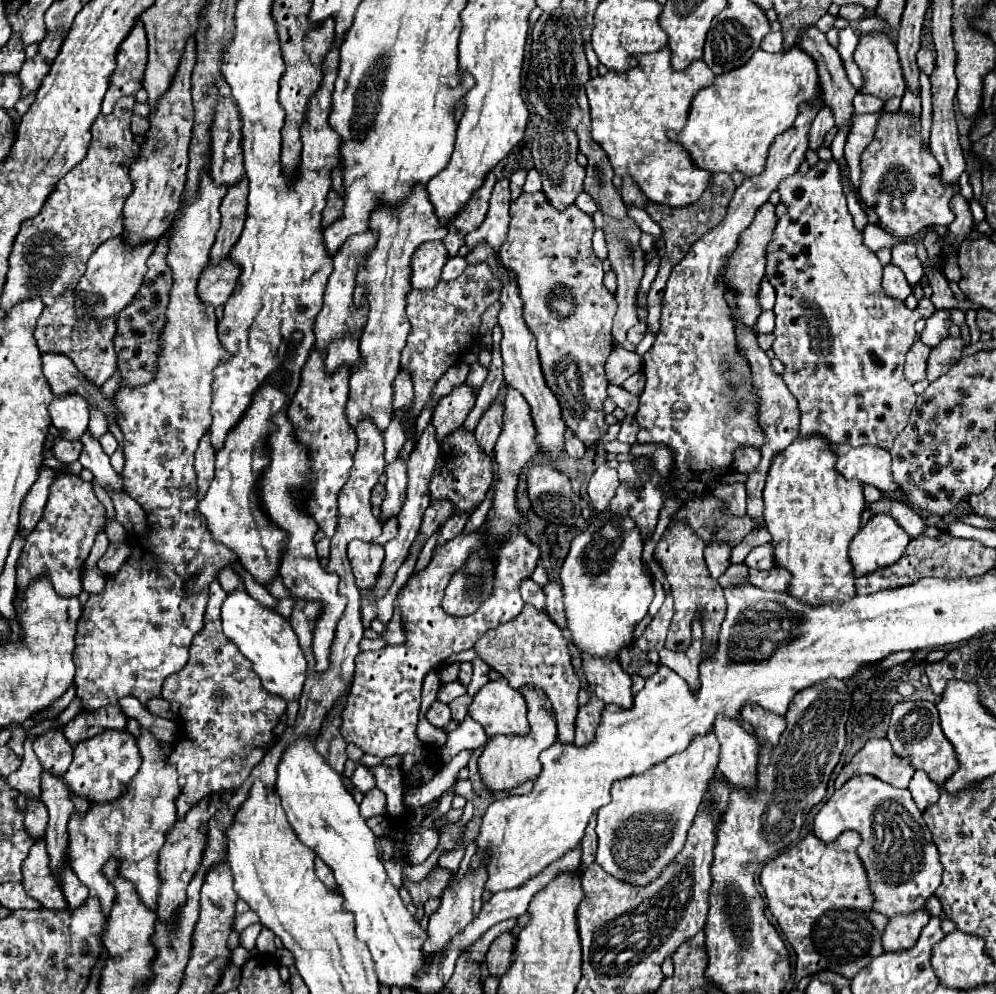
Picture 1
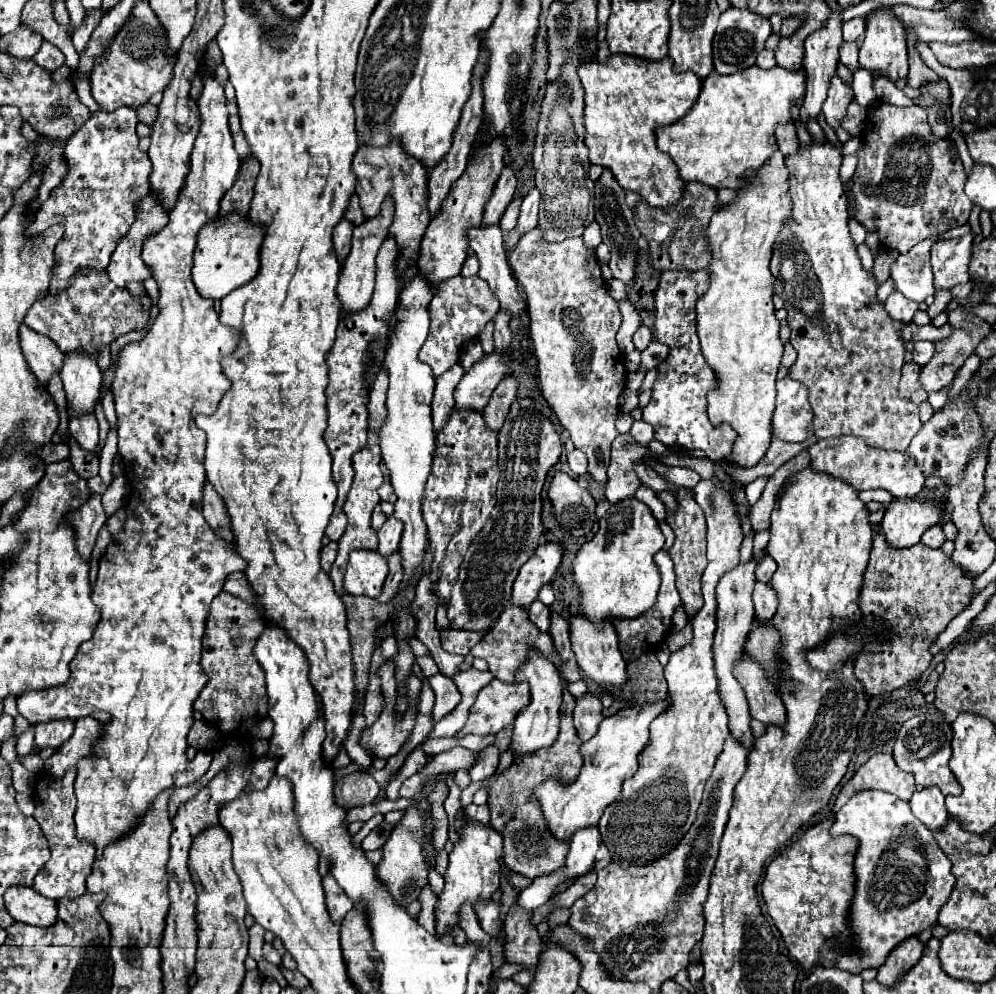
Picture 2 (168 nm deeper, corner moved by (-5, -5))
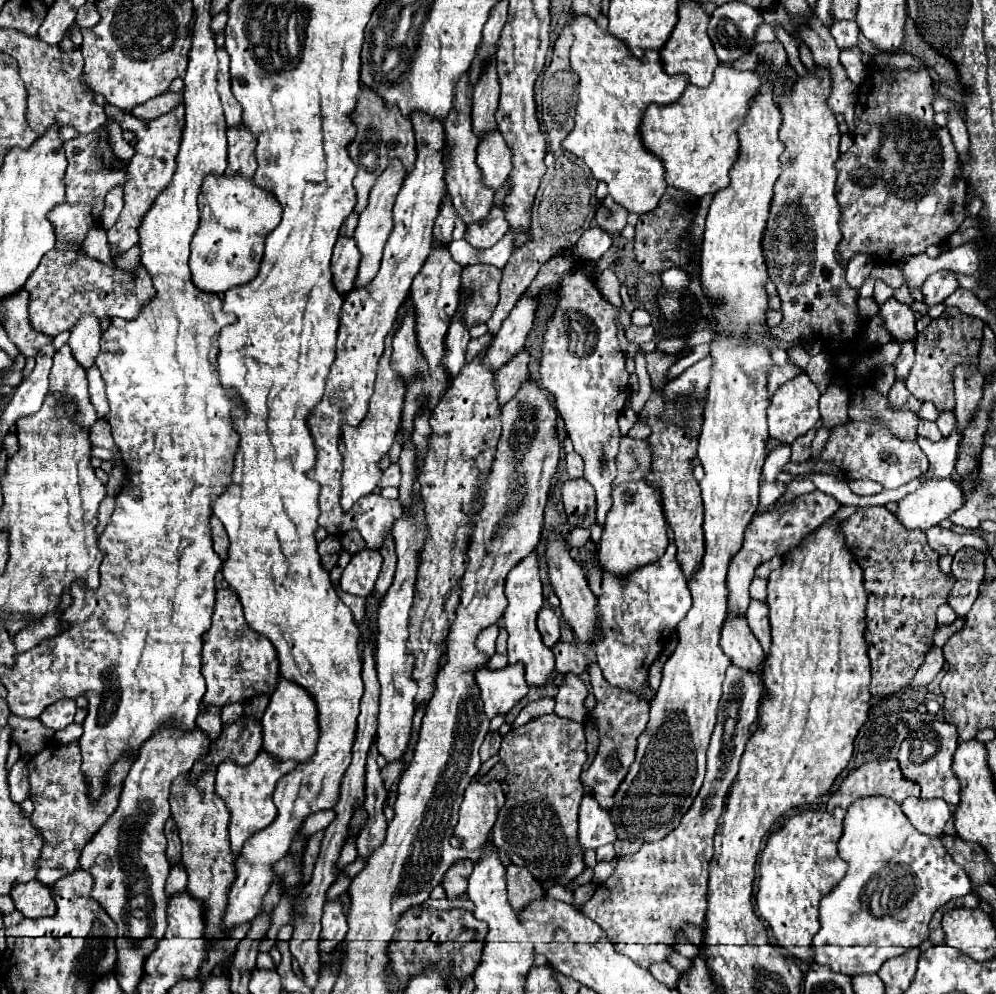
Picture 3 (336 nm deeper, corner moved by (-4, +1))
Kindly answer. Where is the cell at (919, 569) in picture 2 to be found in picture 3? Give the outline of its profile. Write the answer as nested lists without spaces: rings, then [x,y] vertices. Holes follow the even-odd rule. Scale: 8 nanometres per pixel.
[[[882,506],[858,508],[838,528],[864,572],[864,588],[868,592],[866,644],[872,660],[870,694],[874,698],[886,696],[906,686],[922,666],[938,626],[934,616],[936,608],[946,604],[954,578],[952,574],[940,572],[938,554],[930,550],[926,532],[906,530],[896,516]]]

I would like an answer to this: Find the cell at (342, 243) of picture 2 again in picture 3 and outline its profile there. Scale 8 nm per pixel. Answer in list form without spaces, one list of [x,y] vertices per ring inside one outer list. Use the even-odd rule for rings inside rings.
[[[338,238],[332,254],[332,278],[342,296],[354,288],[354,274],[358,274],[356,242],[352,238]]]

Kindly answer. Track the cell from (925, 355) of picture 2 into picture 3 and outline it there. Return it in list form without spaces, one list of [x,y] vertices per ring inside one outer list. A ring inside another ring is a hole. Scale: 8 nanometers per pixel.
[[[904,342],[900,348],[900,356],[896,358],[896,380],[904,380],[914,364],[914,342]]]

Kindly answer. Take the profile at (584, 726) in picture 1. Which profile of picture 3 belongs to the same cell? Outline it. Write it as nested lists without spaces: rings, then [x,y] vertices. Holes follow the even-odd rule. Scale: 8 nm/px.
[[[566,674],[564,682],[556,694],[554,714],[562,718],[570,718],[574,722],[586,722],[588,712],[584,708],[584,698],[588,696],[588,688],[576,674]]]

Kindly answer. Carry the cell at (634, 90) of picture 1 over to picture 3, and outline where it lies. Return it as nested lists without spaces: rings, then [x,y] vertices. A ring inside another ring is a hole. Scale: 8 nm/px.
[[[576,16],[572,24],[572,34],[574,34],[574,44],[570,50],[570,66],[578,74],[580,82],[580,92],[578,92],[578,106],[576,106],[576,116],[574,116],[574,128],[564,140],[564,148],[572,152],[574,156],[580,156],[584,164],[592,170],[592,176],[598,182],[608,184],[608,192],[614,198],[614,202],[620,202],[628,212],[634,214],[646,214],[658,206],[658,200],[662,198],[666,190],[664,182],[664,168],[662,160],[650,154],[640,140],[640,120],[644,110],[650,104],[672,104],[676,102],[682,92],[688,86],[688,78],[684,76],[668,76],[662,70],[662,62],[658,52],[646,50],[642,58],[634,58],[626,44],[618,38],[614,38],[610,32],[600,30],[598,24],[588,18],[588,16]]]

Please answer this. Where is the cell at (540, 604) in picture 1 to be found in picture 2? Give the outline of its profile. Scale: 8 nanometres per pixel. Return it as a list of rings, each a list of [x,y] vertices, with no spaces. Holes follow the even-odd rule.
[[[543,606],[543,610],[539,612],[533,612],[533,622],[539,626],[541,632],[547,632],[549,630],[549,620],[551,620],[551,608],[549,606]]]

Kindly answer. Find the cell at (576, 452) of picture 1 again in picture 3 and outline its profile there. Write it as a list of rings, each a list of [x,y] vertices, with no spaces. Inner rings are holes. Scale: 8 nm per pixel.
[[[572,452],[572,454],[566,456],[566,470],[568,470],[570,478],[580,478],[582,476],[584,462],[582,462],[582,458],[576,452]]]

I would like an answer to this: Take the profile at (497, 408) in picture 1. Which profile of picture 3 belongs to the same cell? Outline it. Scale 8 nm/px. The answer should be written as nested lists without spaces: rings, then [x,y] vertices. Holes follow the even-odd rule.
[[[524,348],[496,372],[496,390],[500,404],[506,404],[518,392],[520,384],[528,378],[528,360],[530,354]]]

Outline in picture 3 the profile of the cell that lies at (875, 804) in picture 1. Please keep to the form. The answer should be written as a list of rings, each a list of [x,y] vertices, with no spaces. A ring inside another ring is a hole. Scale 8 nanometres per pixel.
[[[870,796],[850,806],[844,818],[844,834],[838,842],[838,854],[848,862],[848,872],[840,886],[834,886],[820,900],[820,932],[812,940],[812,950],[814,962],[820,966],[828,964],[834,972],[848,976],[878,972],[888,958],[918,948],[930,936],[928,924],[932,914],[946,902],[962,898],[972,890],[968,874],[950,858],[942,840],[920,834],[904,816],[900,804],[890,798]]]

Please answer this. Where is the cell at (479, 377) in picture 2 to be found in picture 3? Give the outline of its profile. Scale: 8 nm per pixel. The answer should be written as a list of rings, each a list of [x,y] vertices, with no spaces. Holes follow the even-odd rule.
[[[522,294],[514,310],[510,310],[506,322],[502,322],[500,332],[494,336],[494,344],[486,354],[486,366],[496,372],[504,366],[516,352],[524,348],[526,336],[532,330],[534,314],[540,302],[540,294]]]

